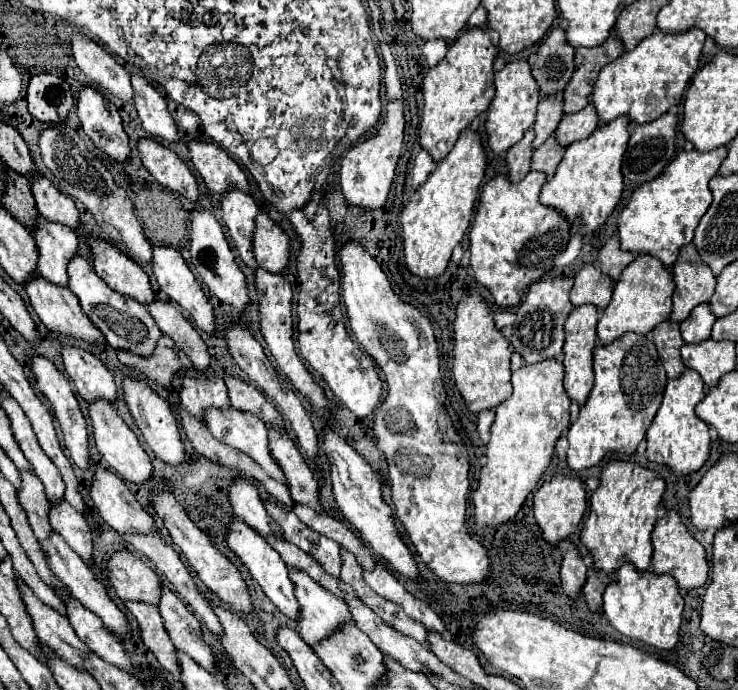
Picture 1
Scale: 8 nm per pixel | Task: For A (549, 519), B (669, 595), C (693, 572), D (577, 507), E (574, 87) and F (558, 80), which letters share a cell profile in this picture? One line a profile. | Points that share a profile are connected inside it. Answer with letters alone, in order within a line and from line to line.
A D
B
C
E
F

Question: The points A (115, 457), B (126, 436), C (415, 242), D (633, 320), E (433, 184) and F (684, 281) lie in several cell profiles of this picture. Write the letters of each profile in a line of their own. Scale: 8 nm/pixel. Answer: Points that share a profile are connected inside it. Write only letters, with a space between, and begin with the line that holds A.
A B
C E
D
F

